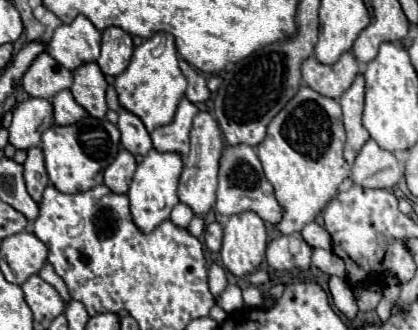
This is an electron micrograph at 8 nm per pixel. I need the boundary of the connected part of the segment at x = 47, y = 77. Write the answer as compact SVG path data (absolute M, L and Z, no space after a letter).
M42 51L28 71L22 77L22 87L32 97L46 97L52 99L62 89L72 85L72 71L62 69L58 61L54 61L46 51Z

